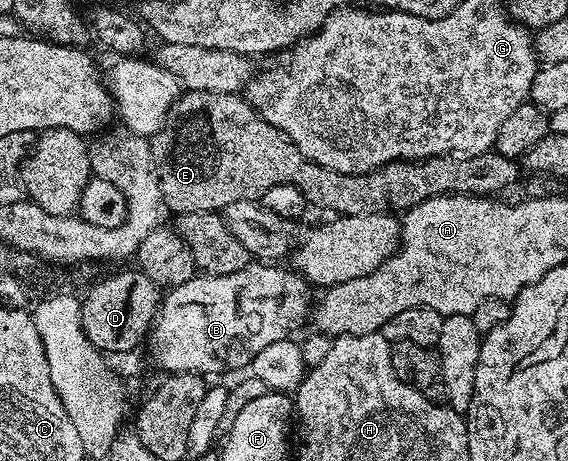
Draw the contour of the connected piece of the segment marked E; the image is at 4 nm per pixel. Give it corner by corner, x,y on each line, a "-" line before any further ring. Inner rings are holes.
185,91
179,100
172,104
171,111
168,112
167,119
164,120
164,127
162,129
162,136
168,140
180,140
180,145
177,148
169,150
165,156
157,155
156,173
160,179
162,186
162,194
164,195
164,207
169,213
183,214
186,212
220,212
226,206
230,206
230,202
242,202
243,200
259,201
266,194
266,190
270,190
270,186
278,186
279,184
289,184
290,186
298,186
298,190
302,190
302,194
309,202
313,209
325,208
326,211
332,212
328,214
335,214
336,216
365,216
366,214
374,214
375,212
388,212
389,210
396,210
392,208
400,208
399,210
407,210
420,204
423,200
429,200
435,196
451,196
453,194
463,194
465,196
482,196
485,198
496,198
504,192
507,188
512,188
520,180
520,172
522,168
517,161
506,158
502,154
498,154
495,150
490,152
483,152
477,156
462,156
453,154
450,156
432,156
428,160
417,160
409,162
407,160
397,160
395,164
387,164
381,168
376,168
369,172
366,176
359,176
358,174
342,174
330,170
326,166
318,166
318,162
314,162
310,158
306,158
302,154
302,150
298,150
298,146
286,134
282,134
282,130
278,130
274,126
270,126
270,122
266,122
263,118
249,106
247,99
243,95
231,92
230,94
214,94
213,92
189,92

